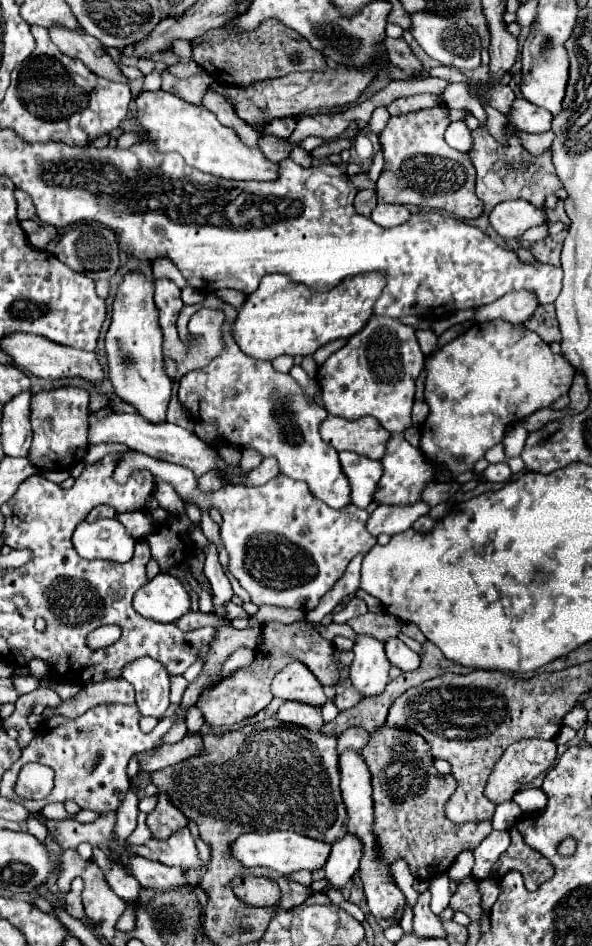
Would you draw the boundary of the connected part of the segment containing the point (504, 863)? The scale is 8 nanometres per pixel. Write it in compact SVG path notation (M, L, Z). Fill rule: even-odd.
M519 830L511 832L511 846L495 862L491 876L503 876L509 870L519 870L525 876L529 890L535 890L541 882L553 876L549 860L545 860L537 850L529 848L525 842L521 842Z

